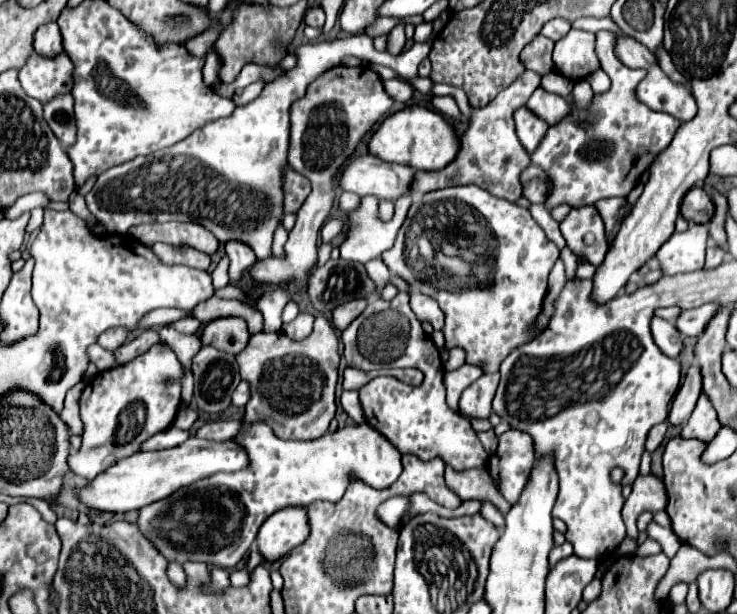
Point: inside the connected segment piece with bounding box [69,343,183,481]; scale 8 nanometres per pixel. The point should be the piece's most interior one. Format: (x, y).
(121, 407)

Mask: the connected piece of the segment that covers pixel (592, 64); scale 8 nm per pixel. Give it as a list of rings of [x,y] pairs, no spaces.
[[[571,29],[553,49],[555,69],[573,83],[583,81],[593,71],[601,69],[595,53],[595,33]]]

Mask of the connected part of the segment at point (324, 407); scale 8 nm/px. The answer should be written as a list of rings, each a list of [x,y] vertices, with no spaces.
[[[319,315],[315,319],[313,331],[309,337],[303,341],[291,341],[283,333],[257,333],[249,339],[247,349],[243,353],[235,355],[239,363],[239,375],[251,385],[251,401],[245,407],[245,417],[241,420],[233,420],[233,424],[228,424],[227,419],[217,419],[206,422],[203,427],[197,429],[195,437],[201,439],[211,439],[211,441],[221,441],[221,439],[231,439],[235,433],[239,432],[241,423],[253,423],[253,421],[263,421],[267,423],[273,433],[279,439],[297,439],[297,441],[307,441],[307,439],[319,439],[321,435],[327,433],[331,419],[335,417],[335,385],[337,385],[337,367],[339,367],[339,337],[337,331],[333,329],[331,321],[325,315]]]

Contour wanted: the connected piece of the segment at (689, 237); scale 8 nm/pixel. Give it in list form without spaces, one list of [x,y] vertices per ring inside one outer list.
[[[691,223],[689,229],[683,233],[675,231],[657,251],[661,273],[675,275],[703,269],[707,239],[709,239],[707,225]]]

